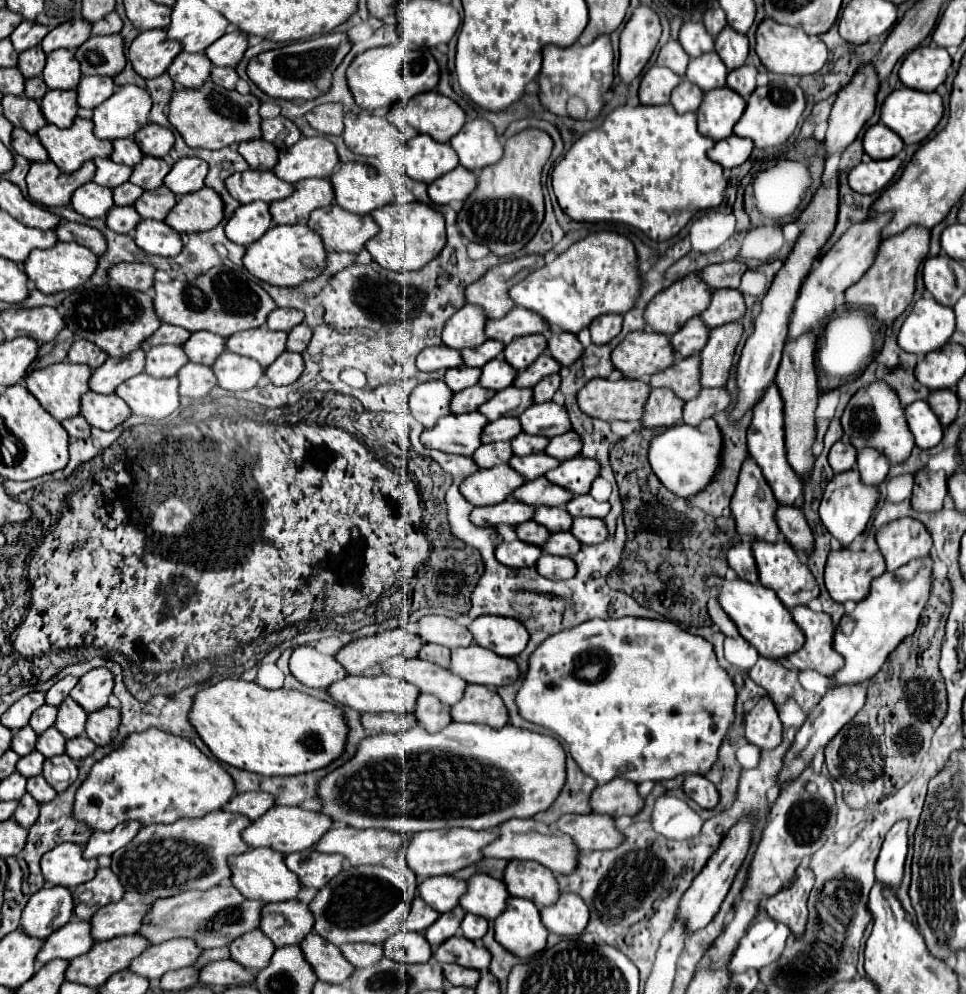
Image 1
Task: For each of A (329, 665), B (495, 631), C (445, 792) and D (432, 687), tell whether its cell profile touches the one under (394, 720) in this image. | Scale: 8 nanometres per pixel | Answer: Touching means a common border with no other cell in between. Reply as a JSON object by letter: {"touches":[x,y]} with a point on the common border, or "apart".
{"A":"apart","B":"apart","C":{"touches":[392,733]},"D":"apart"}

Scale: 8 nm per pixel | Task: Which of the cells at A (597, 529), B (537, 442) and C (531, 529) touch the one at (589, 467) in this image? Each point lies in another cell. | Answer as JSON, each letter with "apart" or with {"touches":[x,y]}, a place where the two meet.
{"A":"apart","B":"apart","C":"apart"}

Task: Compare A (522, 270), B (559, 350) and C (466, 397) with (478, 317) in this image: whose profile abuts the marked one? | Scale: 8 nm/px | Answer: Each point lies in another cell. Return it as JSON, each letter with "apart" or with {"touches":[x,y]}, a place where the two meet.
{"A":{"touches":[481,307]},"B":"apart","C":"apart"}

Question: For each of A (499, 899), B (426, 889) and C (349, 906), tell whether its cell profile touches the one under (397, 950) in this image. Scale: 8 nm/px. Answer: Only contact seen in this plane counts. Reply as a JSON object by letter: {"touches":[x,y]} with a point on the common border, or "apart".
{"A":"apart","B":"apart","C":{"touches":[392,935]}}

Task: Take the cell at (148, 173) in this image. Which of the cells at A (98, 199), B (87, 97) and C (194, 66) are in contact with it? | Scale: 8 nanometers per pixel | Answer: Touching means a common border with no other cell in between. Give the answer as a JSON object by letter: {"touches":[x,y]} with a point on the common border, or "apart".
{"A":"apart","B":"apart","C":"apart"}

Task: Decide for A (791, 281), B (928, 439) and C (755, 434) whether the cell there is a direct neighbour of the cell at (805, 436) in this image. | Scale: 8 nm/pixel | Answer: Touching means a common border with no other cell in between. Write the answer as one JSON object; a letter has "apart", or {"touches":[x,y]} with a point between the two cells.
{"A":{"touches":[781,358]},"B":"apart","C":{"touches":[784,432]}}

